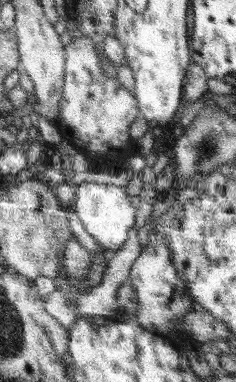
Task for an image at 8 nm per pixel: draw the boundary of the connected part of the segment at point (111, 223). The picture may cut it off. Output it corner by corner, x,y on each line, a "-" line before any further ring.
82,182
75,189
73,204
77,218
83,223
83,228
91,235
101,248
110,252
120,250
127,241
128,231
136,222
136,209
131,202
131,195
124,192
119,184
110,185
95,182

